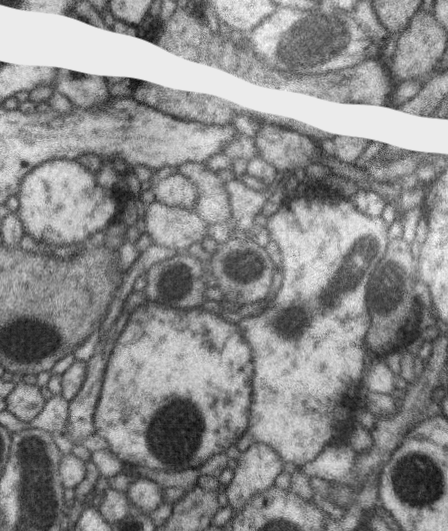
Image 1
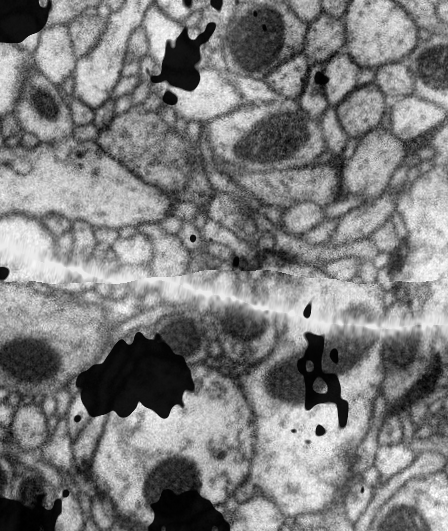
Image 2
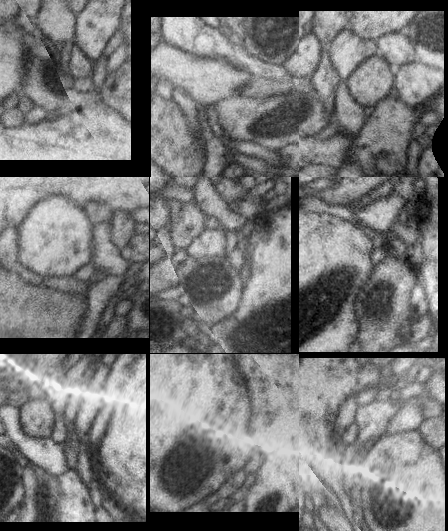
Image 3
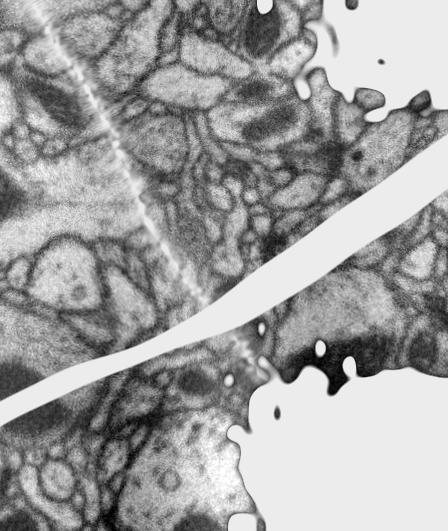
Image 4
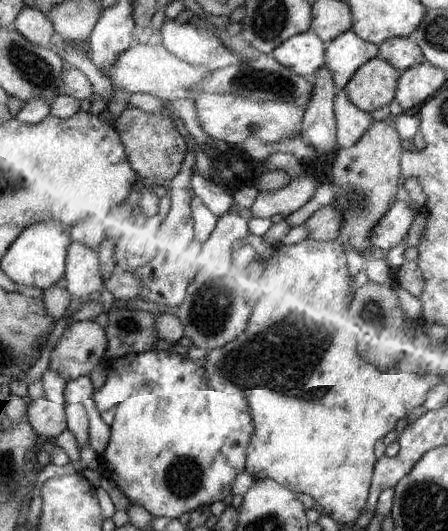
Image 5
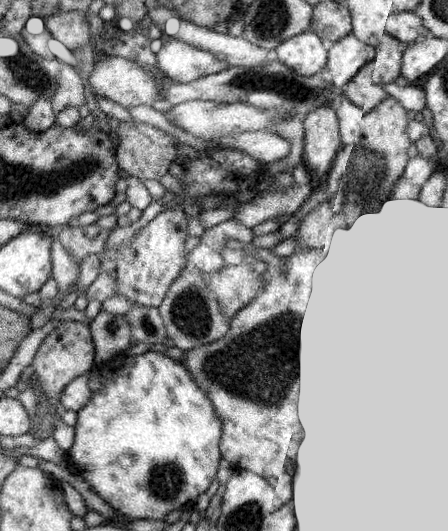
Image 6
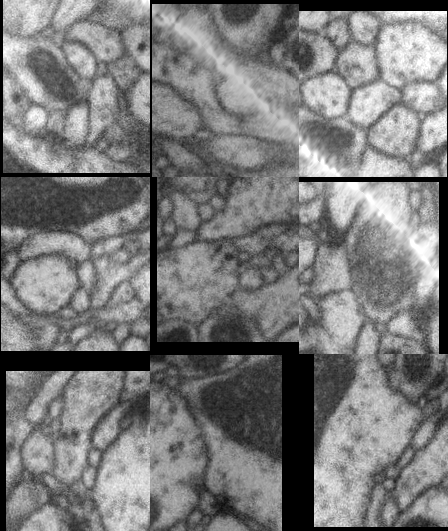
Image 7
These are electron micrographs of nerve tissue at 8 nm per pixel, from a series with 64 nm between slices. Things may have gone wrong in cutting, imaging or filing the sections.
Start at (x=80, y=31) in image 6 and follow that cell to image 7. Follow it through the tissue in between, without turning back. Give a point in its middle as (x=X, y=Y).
(x=107, y=44)

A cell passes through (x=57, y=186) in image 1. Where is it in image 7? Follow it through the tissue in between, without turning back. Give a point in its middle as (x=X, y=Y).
(x=45, y=285)

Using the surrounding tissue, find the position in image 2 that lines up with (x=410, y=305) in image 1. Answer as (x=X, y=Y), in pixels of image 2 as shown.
(x=432, y=362)

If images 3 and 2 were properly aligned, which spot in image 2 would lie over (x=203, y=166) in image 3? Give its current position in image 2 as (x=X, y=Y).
(x=179, y=182)

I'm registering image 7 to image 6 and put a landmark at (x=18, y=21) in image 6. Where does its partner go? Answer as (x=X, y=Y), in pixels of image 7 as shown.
(x=59, y=33)

